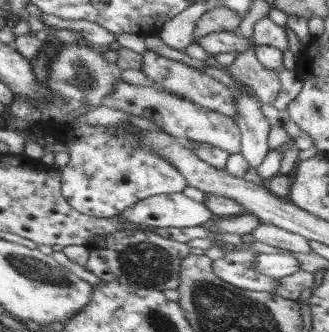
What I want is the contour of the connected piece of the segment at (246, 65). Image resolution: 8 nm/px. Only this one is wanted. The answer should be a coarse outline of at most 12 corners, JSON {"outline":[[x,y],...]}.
{"outline":[[256,45],[223,67],[273,105],[281,88],[276,71],[256,57]]}

